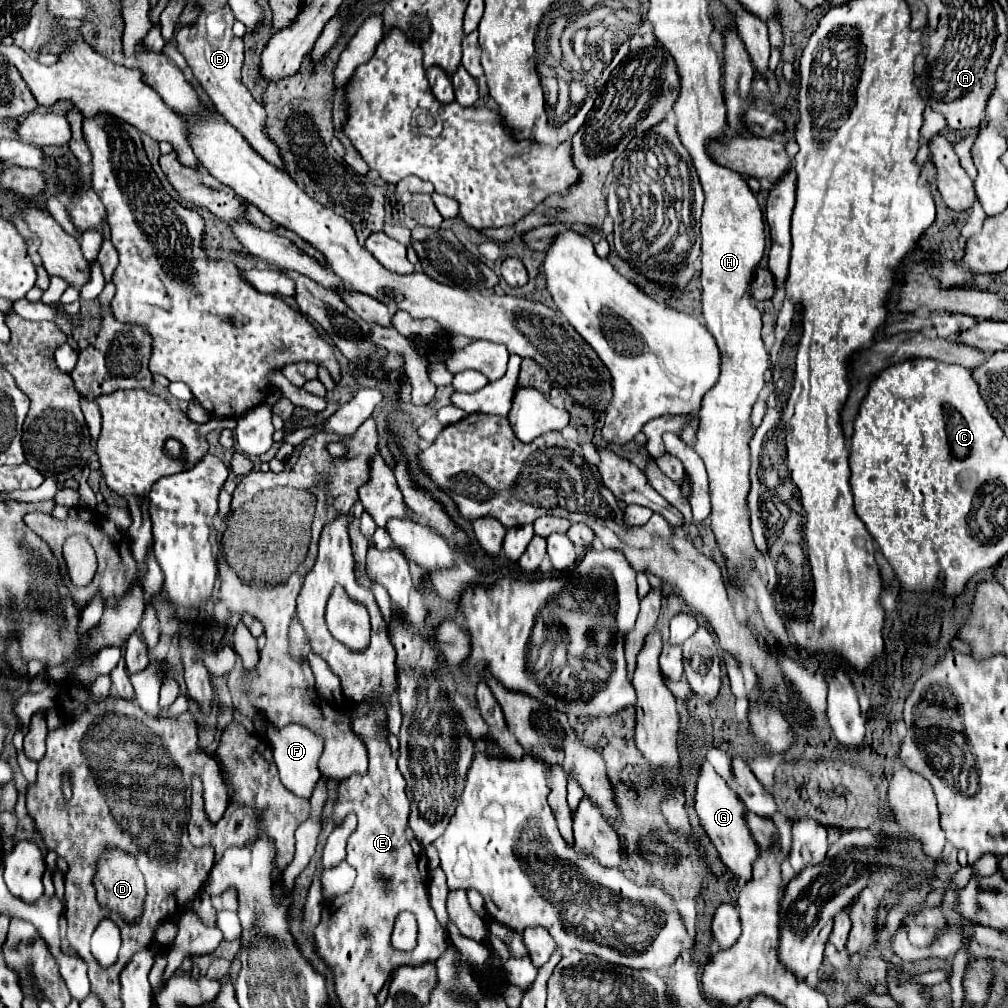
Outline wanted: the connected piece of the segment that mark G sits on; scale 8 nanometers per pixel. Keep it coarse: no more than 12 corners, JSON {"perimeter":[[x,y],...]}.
{"perimeter":[[700,762],[694,808],[728,870],[744,880],[760,848],[726,780]]}

